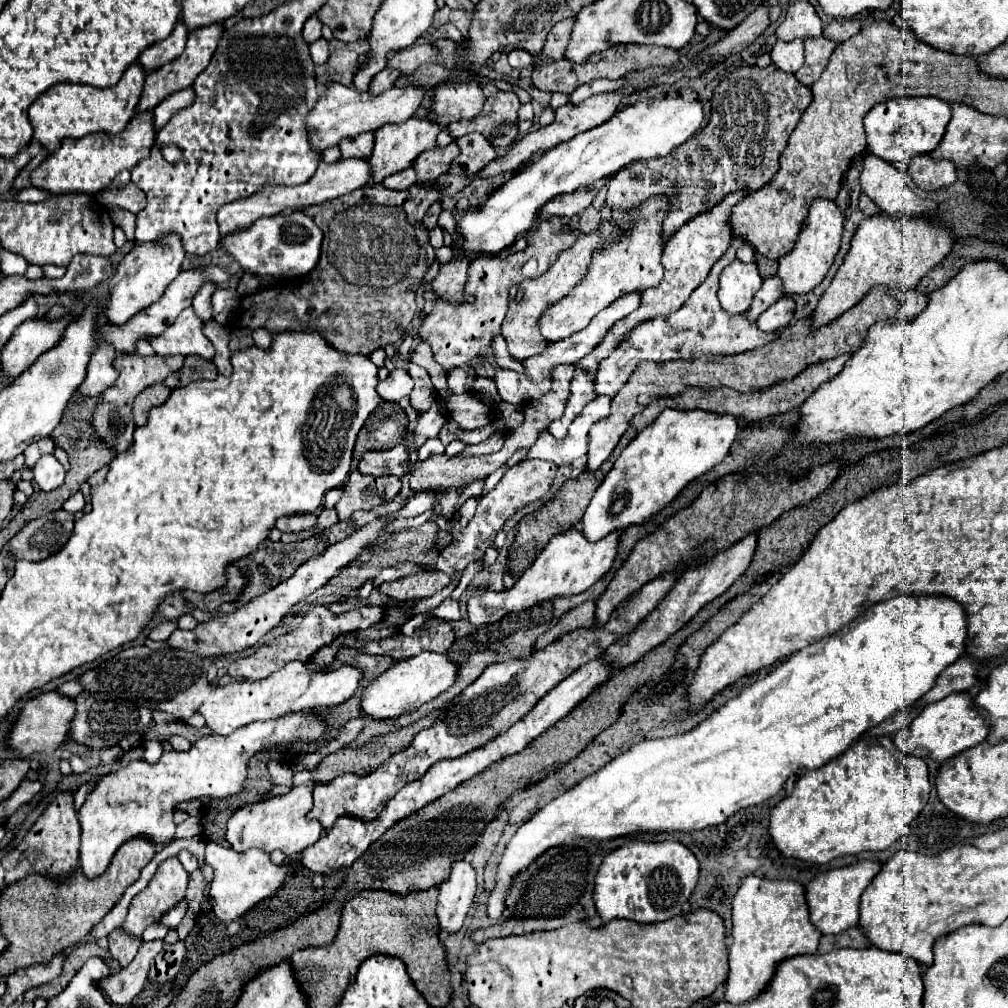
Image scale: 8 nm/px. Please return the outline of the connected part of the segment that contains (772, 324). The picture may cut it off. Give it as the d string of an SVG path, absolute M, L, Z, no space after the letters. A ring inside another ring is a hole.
M782 296L776 304L772 304L768 310L764 310L760 316L758 316L758 328L764 330L764 332L776 332L776 330L782 330L784 326L790 324L792 316L794 316L794 300L792 296Z

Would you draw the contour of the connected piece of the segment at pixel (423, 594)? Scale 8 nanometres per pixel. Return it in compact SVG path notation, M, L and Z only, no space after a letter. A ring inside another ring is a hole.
M420 570L410 576L404 576L396 582L386 582L380 586L380 592L388 594L390 598L404 602L416 598L428 598L434 592L442 590L450 584L450 576L442 570Z

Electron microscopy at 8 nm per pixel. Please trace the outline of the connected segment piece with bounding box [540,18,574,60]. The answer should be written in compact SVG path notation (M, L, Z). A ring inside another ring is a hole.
M570 18L570 20L562 20L560 24L556 24L556 26L552 28L552 32L548 34L546 46L544 46L544 50L542 50L540 56L552 58L552 60L564 56L564 52L566 52L566 48L568 48L568 42L570 42L572 26L574 26L574 18Z

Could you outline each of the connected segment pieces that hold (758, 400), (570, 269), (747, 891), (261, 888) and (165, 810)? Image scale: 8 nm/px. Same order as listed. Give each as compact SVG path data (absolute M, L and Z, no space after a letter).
M842 354L842 356L836 356L836 358L830 358L830 360L822 360L818 364L810 364L806 366L798 376L790 378L790 380L780 380L778 384L772 384L764 390L754 390L754 392L738 392L738 390L732 390L732 388L696 388L696 386L688 386L682 394L676 394L676 396L666 396L666 398L658 398L654 402L650 402L640 414L636 414L632 418L632 426L636 430L642 430L644 426L648 426L650 422L654 422L658 418L658 414L664 410L664 408L680 408L680 410L692 410L692 408L704 408L704 410L710 410L710 412L720 412L720 414L732 414L736 416L738 424L740 426L748 426L756 420L762 420L766 416L774 416L774 414L784 414L784 412L790 412L794 408L800 408L808 396L814 394L814 390L828 382L830 378L834 378L846 364L846 360L850 358L850 354Z
M600 222L598 230L594 234L586 234L584 238L580 238L574 246L570 246L568 250L560 252L556 262L548 268L548 272L544 272L540 278L536 280L526 280L520 288L524 290L524 298L520 302L512 300L510 302L510 310L504 318L504 324L502 324L502 332L504 332L504 340L506 340L507 349L514 358L517 360L525 360L531 356L540 354L543 352L546 345L550 343L543 336L540 336L536 332L536 320L544 314L544 310L548 306L552 306L556 300L564 298L586 274L588 270L588 264L590 264L590 258L592 258L592 252L594 248L602 242L602 240L612 240L612 234L616 232L616 228Z
M748 876L732 900L730 972L726 980L728 1002L748 1002L758 996L774 974L780 960L796 954L816 954L820 932L812 924L804 886L794 880L768 880Z
M208 842L204 862L214 868L214 880L210 884L210 904L214 914L224 922L230 922L242 916L256 902L272 896L286 878L286 868L272 864L270 856L256 848L246 852L236 852L232 848L224 848L224 846Z
M314 710L290 712L274 720L258 720L238 728L228 736L210 734L192 744L190 750L162 752L156 764L144 758L132 760L128 766L106 774L98 780L96 788L88 794L86 802L78 810L82 828L80 866L88 878L94 878L106 870L114 852L126 840L134 836L148 836L154 842L170 842L174 838L176 824L172 820L174 806L194 798L226 798L242 790L246 768L252 756L262 750L292 742L316 742L330 732L328 720Z

